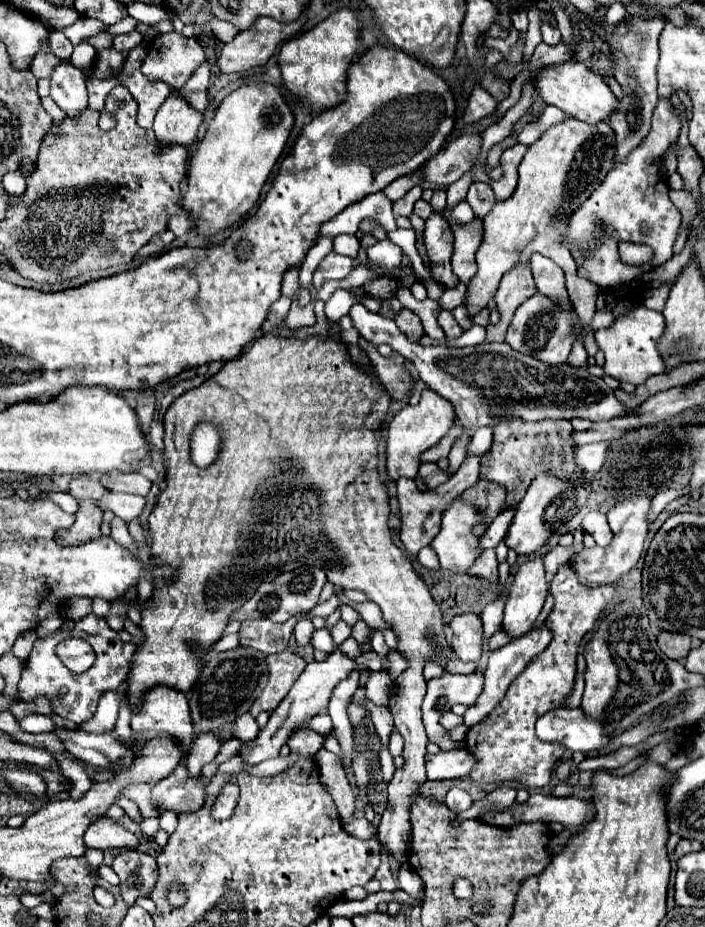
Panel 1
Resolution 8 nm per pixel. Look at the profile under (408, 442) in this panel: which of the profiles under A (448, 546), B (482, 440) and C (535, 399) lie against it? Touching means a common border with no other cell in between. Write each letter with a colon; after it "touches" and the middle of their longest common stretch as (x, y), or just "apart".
A: apart
B: apart
C: touches (446, 399)

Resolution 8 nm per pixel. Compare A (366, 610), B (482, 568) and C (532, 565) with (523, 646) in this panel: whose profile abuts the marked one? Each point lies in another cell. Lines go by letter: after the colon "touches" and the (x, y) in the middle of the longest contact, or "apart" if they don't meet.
A: apart
B: apart
C: touches (522, 635)

